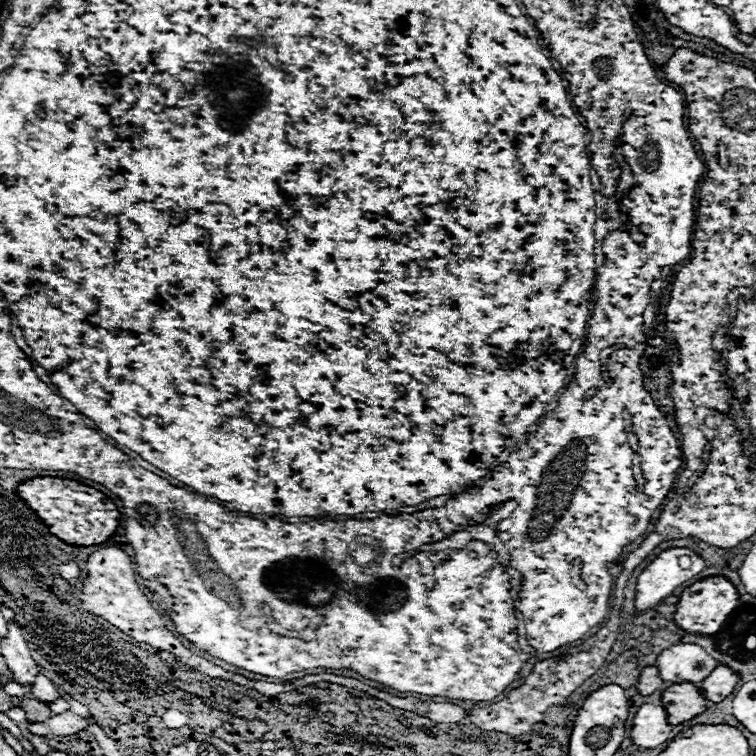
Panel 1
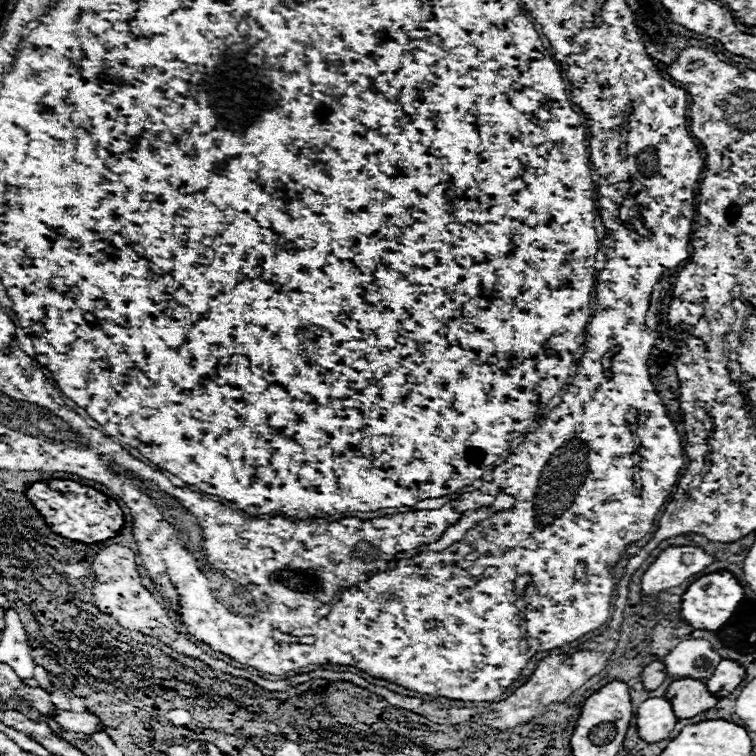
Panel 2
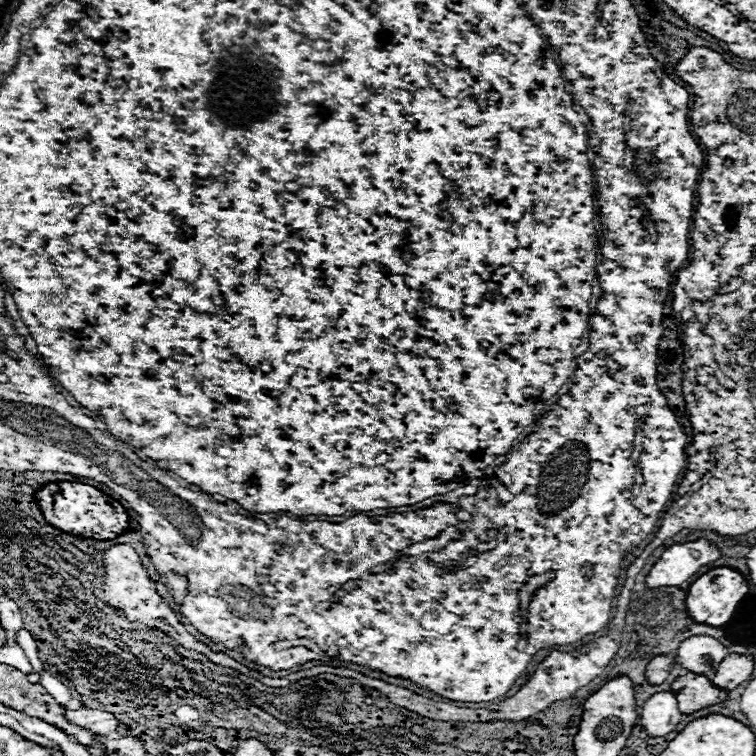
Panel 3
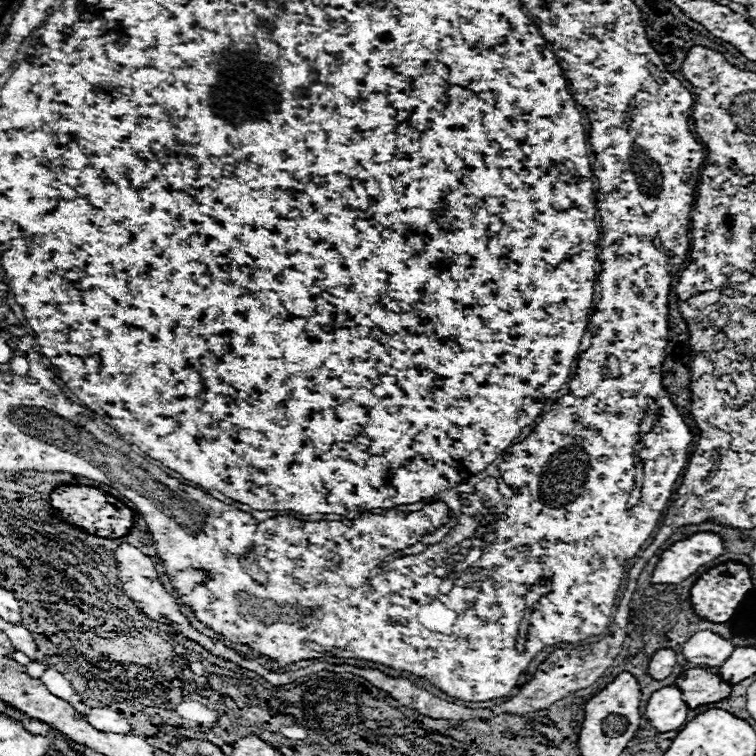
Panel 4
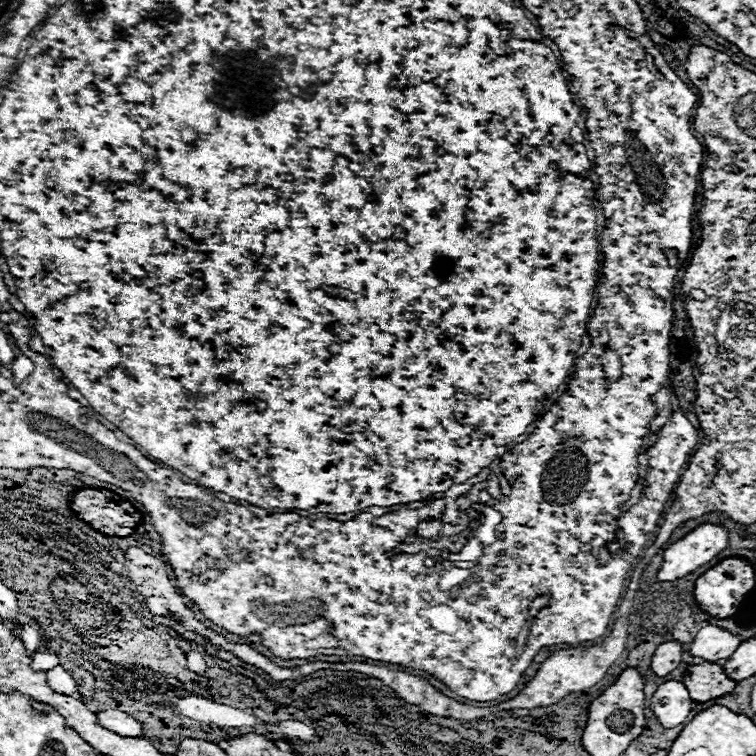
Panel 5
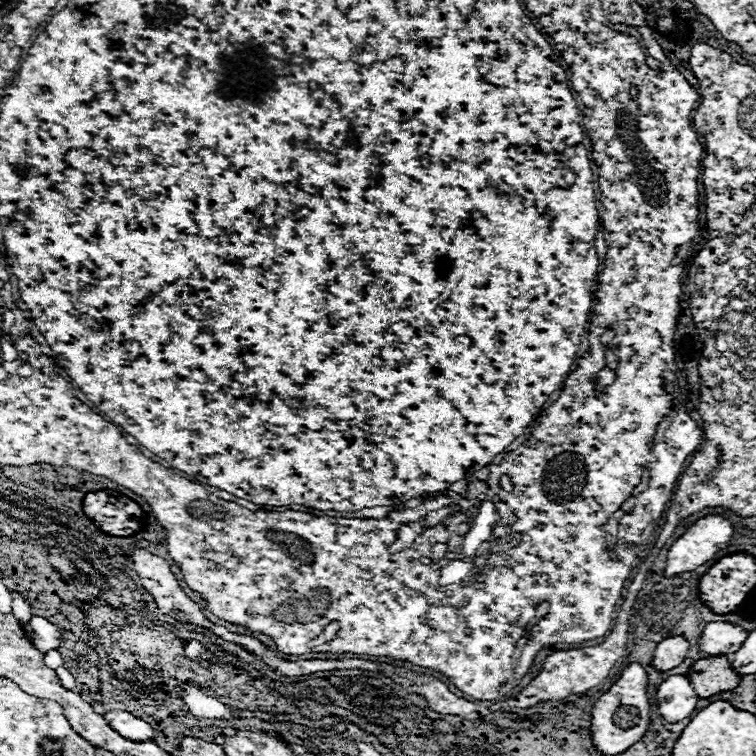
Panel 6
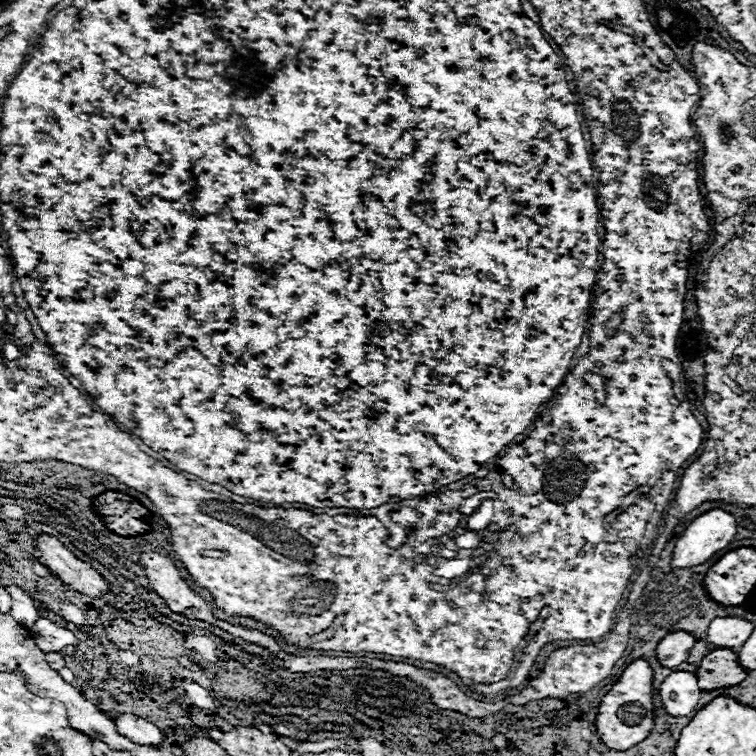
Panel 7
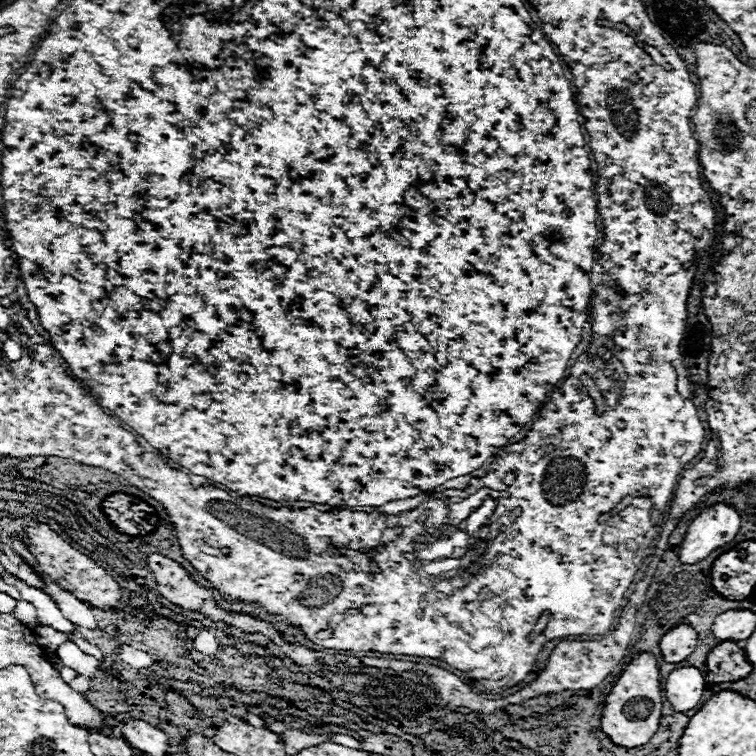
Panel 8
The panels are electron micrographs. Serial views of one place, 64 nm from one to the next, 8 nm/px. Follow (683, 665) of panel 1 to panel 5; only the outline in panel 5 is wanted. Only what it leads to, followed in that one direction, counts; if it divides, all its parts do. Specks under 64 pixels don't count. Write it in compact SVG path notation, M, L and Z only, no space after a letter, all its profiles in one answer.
M704 626L694 636L688 652L692 658L700 658L702 662L718 662L728 660L734 654L734 648L738 648L738 644L740 640L730 632L716 626Z

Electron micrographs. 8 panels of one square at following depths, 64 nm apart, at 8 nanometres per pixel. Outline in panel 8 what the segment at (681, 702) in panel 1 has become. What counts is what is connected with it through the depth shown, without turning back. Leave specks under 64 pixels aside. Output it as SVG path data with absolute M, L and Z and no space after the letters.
M734 642L718 644L710 654L706 656L706 672L704 680L706 684L720 684L720 682L738 682L746 678L752 672L752 666L748 664L744 650L738 648Z

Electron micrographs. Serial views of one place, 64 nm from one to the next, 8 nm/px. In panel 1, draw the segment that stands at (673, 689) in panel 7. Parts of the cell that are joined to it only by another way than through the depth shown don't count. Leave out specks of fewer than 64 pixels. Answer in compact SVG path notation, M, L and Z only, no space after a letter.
M642 704L632 718L632 744L636 748L658 748L662 742L668 740L670 724L666 720L664 706Z

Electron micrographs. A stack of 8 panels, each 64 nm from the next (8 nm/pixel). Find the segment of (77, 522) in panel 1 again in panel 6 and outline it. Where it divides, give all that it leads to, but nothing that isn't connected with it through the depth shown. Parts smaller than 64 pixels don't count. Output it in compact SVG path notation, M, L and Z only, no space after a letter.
M116 490L88 492L82 500L82 510L108 536L132 536L148 524L148 514Z

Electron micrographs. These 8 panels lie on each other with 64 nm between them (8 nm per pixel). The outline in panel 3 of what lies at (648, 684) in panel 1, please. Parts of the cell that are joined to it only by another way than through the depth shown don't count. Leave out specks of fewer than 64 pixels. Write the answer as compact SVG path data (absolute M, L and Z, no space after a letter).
M656 656L646 666L646 680L650 684L658 686L658 684L662 684L668 678L670 670L672 670L672 658L670 656Z

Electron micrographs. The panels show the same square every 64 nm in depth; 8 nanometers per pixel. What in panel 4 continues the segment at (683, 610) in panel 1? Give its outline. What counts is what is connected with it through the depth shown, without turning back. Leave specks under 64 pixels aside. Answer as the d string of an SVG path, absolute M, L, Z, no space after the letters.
M726 562L716 568L710 568L706 574L702 574L696 584L690 590L690 604L694 604L694 612L702 620L710 620L716 624L728 622L732 614L736 612L738 604L744 600L748 590L752 588L752 576L746 570L746 566L736 564L736 562Z

